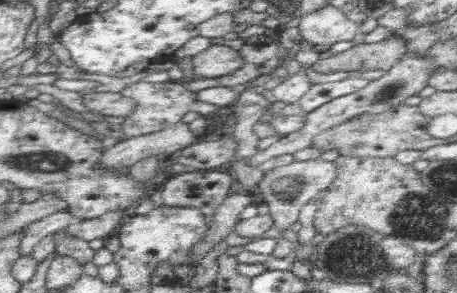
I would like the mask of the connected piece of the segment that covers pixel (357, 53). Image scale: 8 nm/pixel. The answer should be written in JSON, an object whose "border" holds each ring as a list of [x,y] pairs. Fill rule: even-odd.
{"border":[[[387,38],[383,41],[364,42],[345,52],[320,59],[313,64],[317,73],[331,74],[338,71],[384,70],[389,71],[407,51],[402,38]]]}

